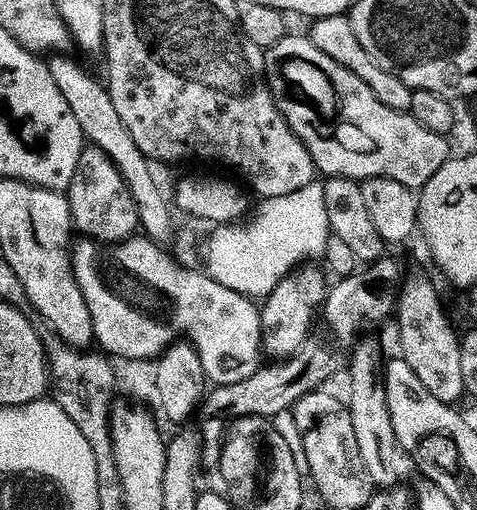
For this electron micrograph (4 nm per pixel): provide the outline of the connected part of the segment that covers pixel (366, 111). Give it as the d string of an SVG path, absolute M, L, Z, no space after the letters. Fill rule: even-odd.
M286 35L265 53L265 75L269 79L293 77L289 73L291 65L293 69L311 71L311 77L321 77L327 83L321 85L319 81L319 89L323 87L327 91L327 97L315 91L315 97L283 97L280 101L315 103L313 121L319 121L325 141L323 147L313 147L315 151L311 151L311 145L306 145L309 142L307 137L303 138L302 143L317 164L318 174L326 178L345 177L348 181L358 183L382 177L401 183L408 189L420 191L427 183L431 183L431 179L435 179L439 167L451 160L449 137L440 137L427 131L427 127L420 125L410 112L391 111L391 107L379 103L363 79L347 71L347 67L339 67L331 55L323 55L323 51L319 51L319 47L315 47L308 36Z

